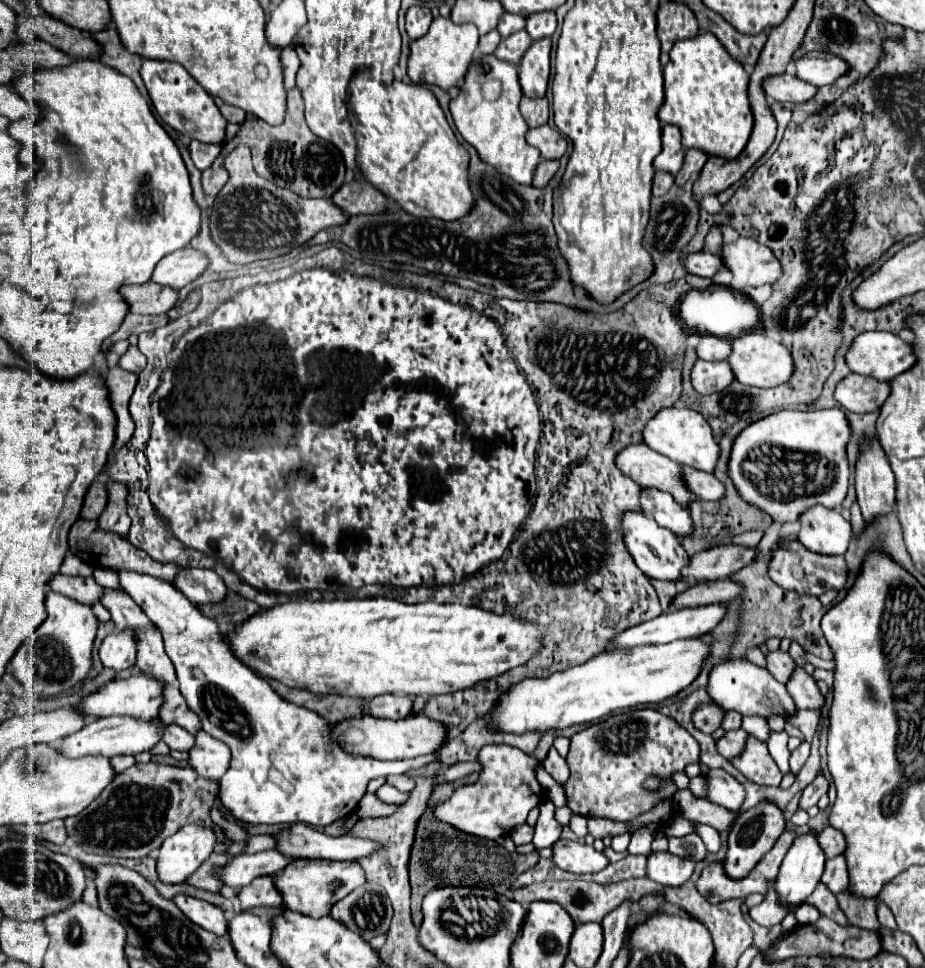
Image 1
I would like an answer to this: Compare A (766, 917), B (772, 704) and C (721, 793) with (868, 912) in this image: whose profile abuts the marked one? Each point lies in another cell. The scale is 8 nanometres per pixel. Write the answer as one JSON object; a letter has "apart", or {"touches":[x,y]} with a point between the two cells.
{"A":"apart","B":"apart","C":"apart"}

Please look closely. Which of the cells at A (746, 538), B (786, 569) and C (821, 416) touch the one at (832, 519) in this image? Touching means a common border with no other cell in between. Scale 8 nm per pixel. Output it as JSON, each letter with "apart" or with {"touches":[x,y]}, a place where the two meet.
{"A":"apart","B":{"touches":[818,553]},"C":{"touches":[822,506]}}

